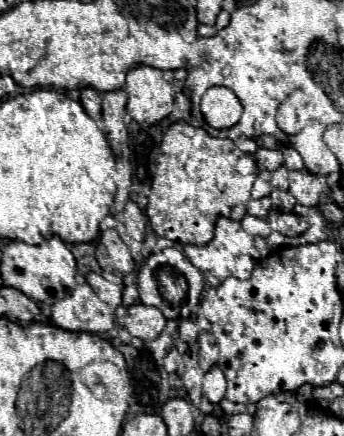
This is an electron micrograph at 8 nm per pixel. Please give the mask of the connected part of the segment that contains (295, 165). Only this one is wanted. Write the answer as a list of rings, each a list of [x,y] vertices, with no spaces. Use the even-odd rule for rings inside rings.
[[[282,147],[282,155],[284,155],[284,167],[288,171],[298,171],[304,169],[304,161],[300,157],[300,153],[294,147]]]

